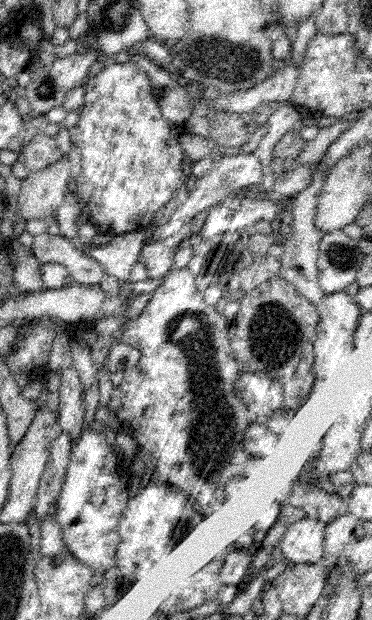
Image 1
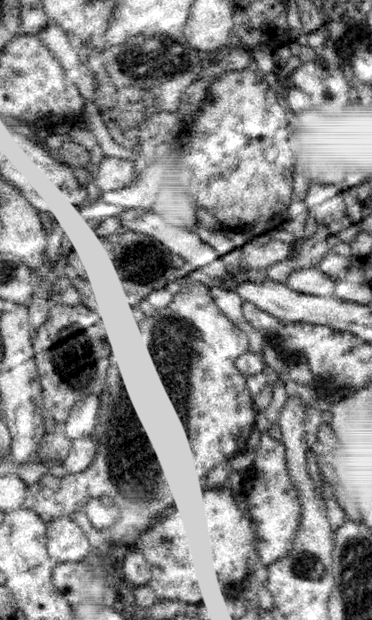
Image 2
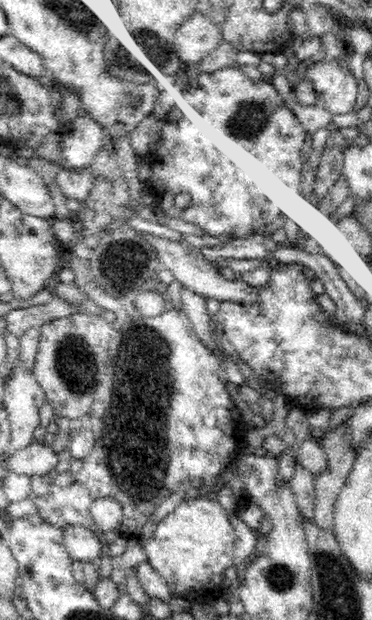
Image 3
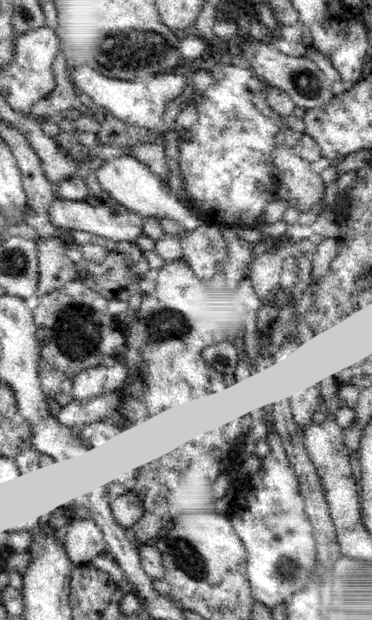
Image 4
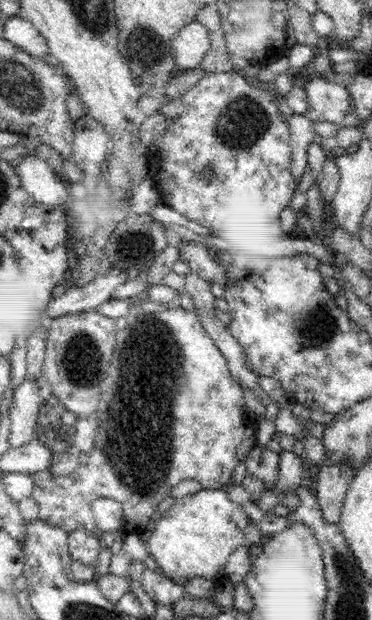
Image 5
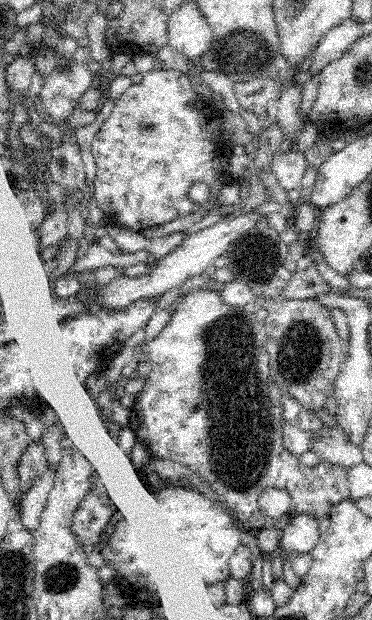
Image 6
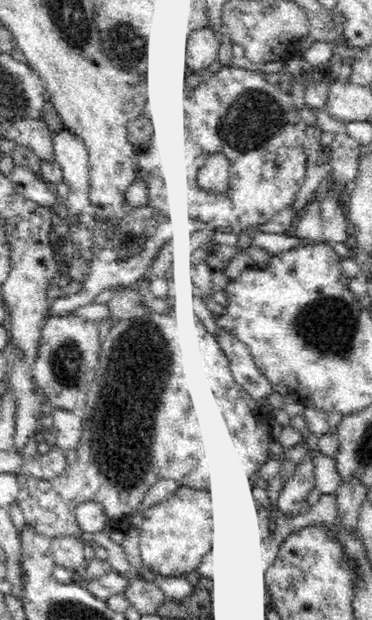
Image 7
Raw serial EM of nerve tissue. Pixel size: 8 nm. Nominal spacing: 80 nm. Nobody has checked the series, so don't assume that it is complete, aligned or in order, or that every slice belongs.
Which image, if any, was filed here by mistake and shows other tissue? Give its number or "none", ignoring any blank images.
none

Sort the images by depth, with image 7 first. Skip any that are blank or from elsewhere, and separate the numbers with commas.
7, 5, 3, 6, 2, 1, 4

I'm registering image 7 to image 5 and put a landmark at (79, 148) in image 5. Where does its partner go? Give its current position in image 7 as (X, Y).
(63, 150)

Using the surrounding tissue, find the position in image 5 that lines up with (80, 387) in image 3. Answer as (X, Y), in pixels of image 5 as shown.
(87, 382)

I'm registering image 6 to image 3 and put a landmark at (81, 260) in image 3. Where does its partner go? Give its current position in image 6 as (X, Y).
(292, 247)

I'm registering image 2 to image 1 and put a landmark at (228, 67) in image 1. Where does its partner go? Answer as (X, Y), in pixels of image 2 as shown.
(147, 68)

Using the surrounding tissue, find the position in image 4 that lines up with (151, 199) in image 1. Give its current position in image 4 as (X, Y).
(206, 190)

